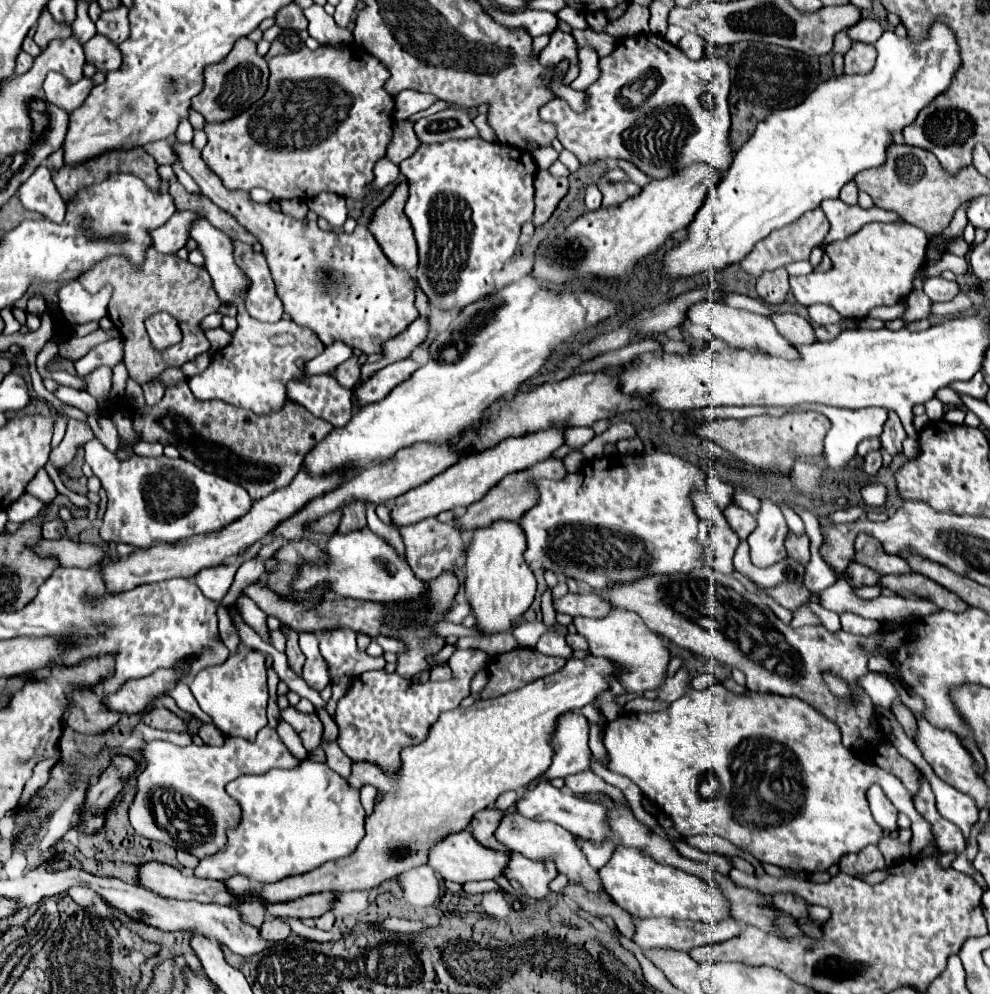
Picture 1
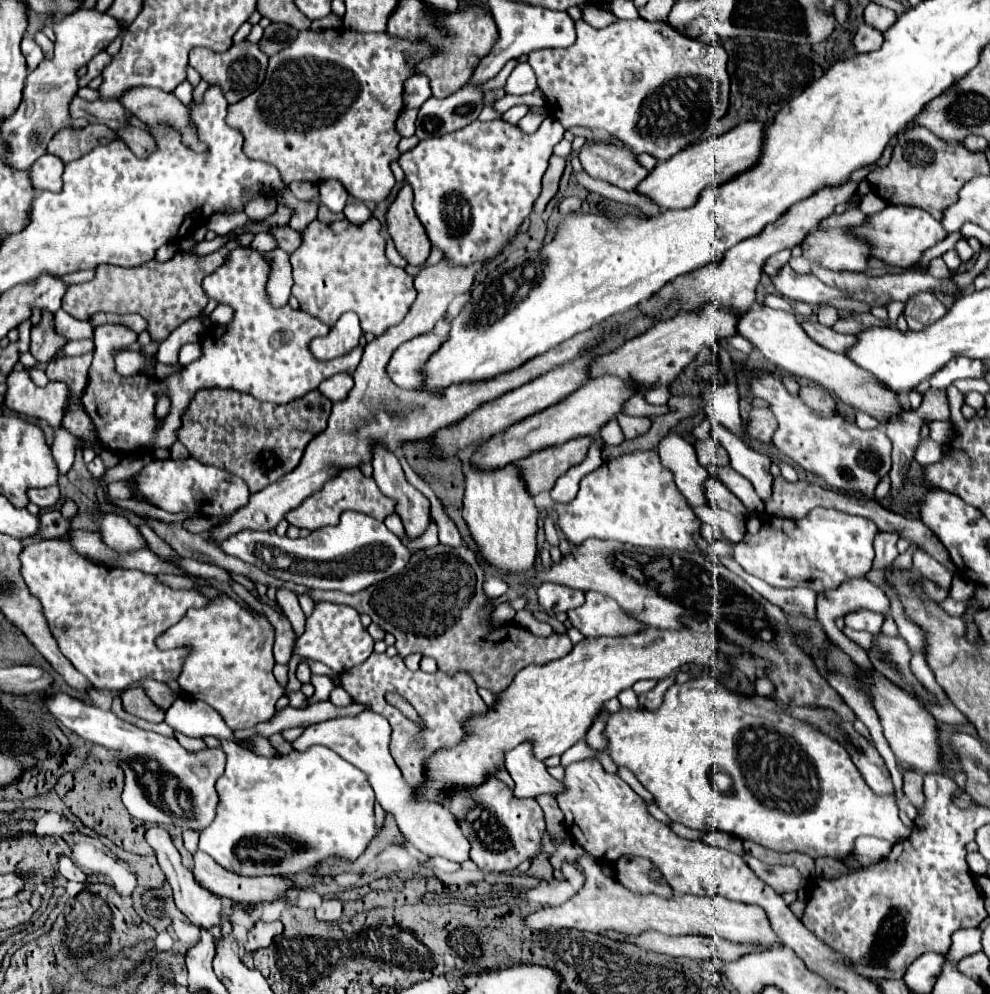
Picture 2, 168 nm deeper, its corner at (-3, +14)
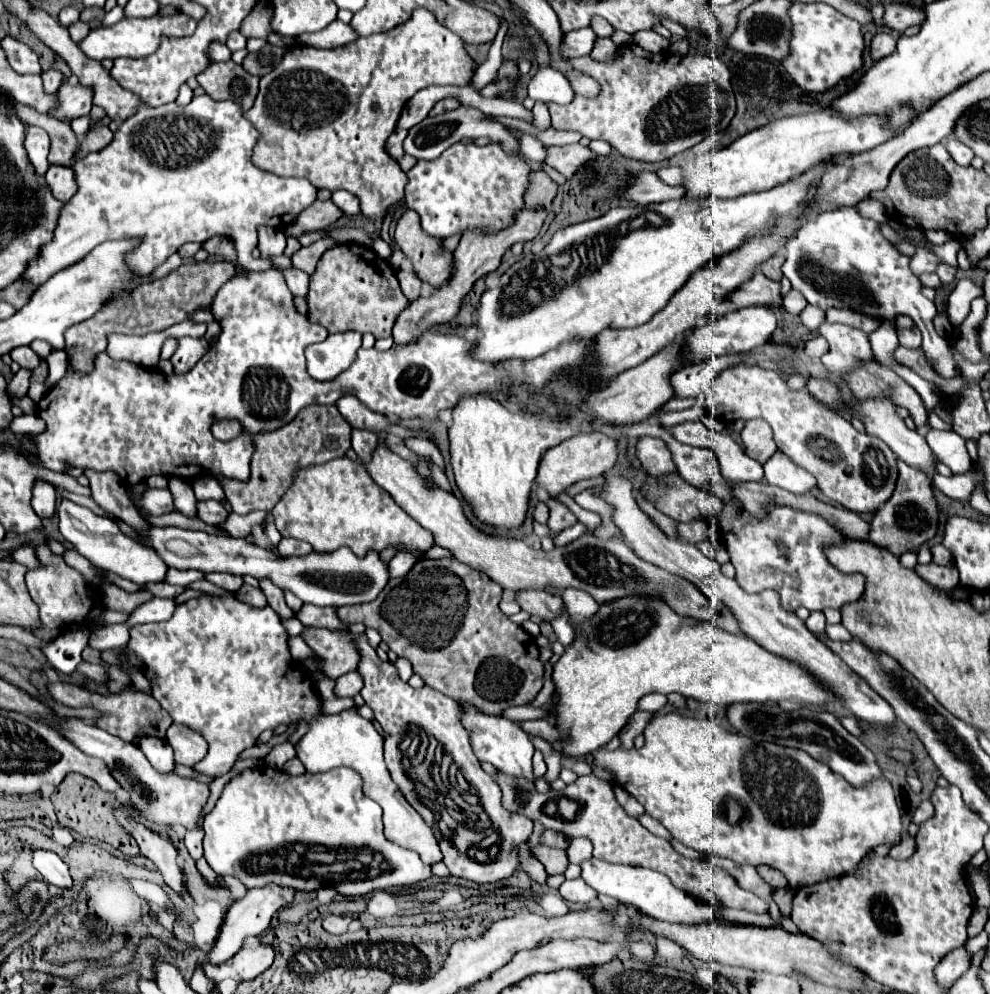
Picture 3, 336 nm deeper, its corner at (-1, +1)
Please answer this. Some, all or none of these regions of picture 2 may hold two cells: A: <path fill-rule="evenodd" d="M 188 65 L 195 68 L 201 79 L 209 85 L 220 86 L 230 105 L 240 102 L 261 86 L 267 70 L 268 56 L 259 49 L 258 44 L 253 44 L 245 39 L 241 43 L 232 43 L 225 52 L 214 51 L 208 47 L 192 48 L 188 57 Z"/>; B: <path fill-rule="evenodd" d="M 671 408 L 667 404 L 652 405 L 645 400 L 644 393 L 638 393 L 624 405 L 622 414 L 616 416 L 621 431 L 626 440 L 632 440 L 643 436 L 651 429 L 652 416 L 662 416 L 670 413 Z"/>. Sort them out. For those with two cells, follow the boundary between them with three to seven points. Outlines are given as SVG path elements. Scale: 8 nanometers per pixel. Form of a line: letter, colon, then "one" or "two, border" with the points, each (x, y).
A: one
B: two, border (622, 413), (646, 415), (649, 417)

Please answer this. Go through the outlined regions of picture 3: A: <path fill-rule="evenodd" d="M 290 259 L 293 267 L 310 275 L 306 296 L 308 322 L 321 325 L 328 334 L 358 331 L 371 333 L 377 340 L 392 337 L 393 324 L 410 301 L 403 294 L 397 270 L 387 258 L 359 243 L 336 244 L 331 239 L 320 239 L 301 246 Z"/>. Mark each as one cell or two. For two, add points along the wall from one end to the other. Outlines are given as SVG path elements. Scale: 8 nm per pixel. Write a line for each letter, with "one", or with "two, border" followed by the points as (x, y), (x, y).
A: two, border (335, 243), (322, 253), (311, 275)

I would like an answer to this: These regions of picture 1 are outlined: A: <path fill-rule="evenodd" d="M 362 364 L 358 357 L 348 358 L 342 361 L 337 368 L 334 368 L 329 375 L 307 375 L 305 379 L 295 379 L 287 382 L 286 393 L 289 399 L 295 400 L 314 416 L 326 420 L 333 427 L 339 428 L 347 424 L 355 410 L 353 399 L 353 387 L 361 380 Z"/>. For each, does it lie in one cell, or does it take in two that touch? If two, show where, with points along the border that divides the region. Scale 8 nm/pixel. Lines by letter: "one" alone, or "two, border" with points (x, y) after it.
A: two, border (329, 375), (340, 385), (351, 390)

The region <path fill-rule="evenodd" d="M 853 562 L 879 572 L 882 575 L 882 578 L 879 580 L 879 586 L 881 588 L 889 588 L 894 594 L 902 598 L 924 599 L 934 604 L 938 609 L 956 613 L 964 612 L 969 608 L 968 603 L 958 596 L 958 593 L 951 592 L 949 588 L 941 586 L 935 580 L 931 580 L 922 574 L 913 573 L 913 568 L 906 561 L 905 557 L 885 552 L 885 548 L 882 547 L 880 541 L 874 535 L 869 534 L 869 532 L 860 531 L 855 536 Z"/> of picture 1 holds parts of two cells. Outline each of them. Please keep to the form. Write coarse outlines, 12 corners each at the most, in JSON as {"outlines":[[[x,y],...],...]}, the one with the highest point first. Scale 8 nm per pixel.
{"outlines":[[[869,532],[855,536],[853,562],[881,575],[913,573]],[[917,573],[885,574],[881,588],[907,599],[924,599],[961,613],[958,593]]]}

